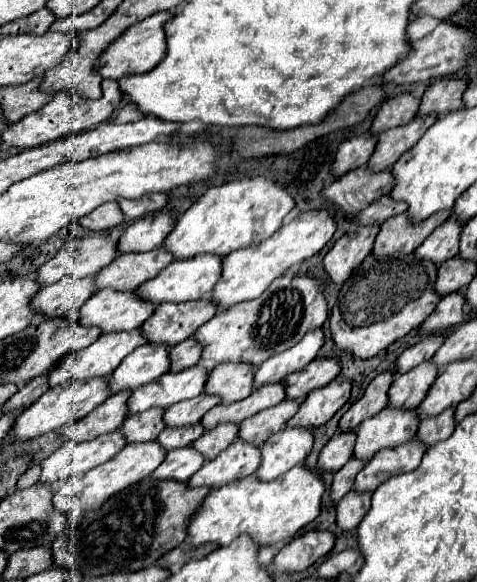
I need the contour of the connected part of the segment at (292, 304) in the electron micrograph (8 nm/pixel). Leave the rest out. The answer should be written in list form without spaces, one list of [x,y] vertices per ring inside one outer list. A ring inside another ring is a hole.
[[[281,275],[267,287],[267,291],[259,299],[243,301],[239,305],[233,305],[231,309],[219,311],[213,319],[209,319],[205,325],[199,327],[195,337],[197,341],[205,343],[201,361],[215,363],[247,361],[253,365],[261,365],[263,361],[267,361],[267,357],[273,357],[275,353],[281,353],[299,343],[309,329],[321,327],[325,319],[327,319],[327,299],[323,295],[321,283],[315,277],[307,275],[295,277]]]

